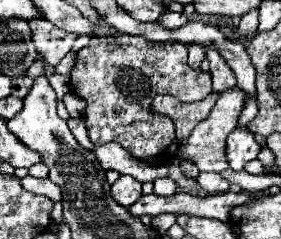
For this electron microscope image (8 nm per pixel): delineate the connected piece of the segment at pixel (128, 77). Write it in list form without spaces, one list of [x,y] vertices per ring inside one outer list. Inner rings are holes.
[[[116,31],[112,41],[106,41],[106,37],[92,37],[90,45],[80,49],[76,53],[76,65],[70,75],[70,87],[72,91],[86,101],[86,113],[84,123],[88,129],[88,135],[94,145],[106,145],[110,141],[120,143],[126,151],[130,151],[136,159],[152,159],[156,155],[164,159],[176,157],[178,141],[174,137],[174,121],[168,115],[156,115],[152,111],[152,101],[156,95],[174,95],[182,103],[200,101],[206,95],[212,93],[212,77],[210,73],[204,73],[200,69],[192,69],[186,61],[186,45],[178,41],[166,41],[166,43],[154,43],[140,35],[126,35]]]

